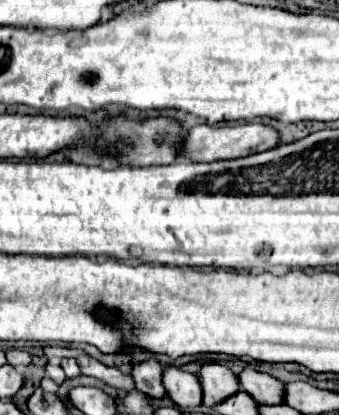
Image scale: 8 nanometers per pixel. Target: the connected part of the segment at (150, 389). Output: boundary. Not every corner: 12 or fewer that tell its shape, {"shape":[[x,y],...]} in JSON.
{"shape":[[150,357],[134,363],[132,375],[138,391],[164,397],[160,385],[162,363]]}

